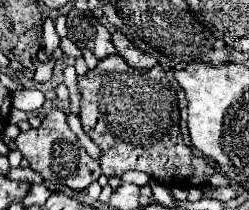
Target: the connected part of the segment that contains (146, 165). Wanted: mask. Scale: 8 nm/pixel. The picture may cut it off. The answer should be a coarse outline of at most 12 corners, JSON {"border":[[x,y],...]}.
{"border":[[119,54],[85,76],[79,118],[107,178],[203,188],[163,66]]}

